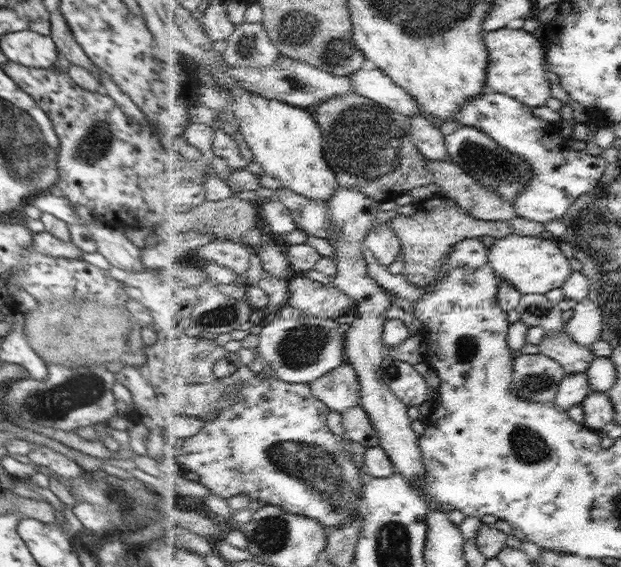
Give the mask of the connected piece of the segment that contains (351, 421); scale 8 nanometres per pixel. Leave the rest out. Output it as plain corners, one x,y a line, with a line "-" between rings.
362,405
352,407
341,412
343,416
343,427
349,439
357,441
367,449
381,446
381,437
372,422
371,416

